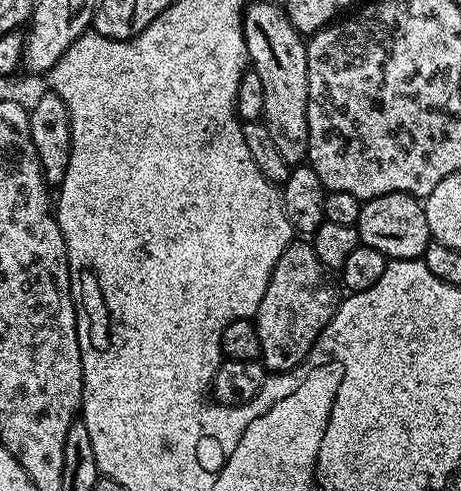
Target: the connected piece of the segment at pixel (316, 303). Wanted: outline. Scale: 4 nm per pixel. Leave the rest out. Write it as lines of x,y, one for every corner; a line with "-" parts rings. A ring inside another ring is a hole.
291,242
274,265
265,296
254,316
258,341
262,341
260,359
272,373
297,367
310,353
322,329
336,314
337,284
322,261
318,261
311,242
300,242
304,243

